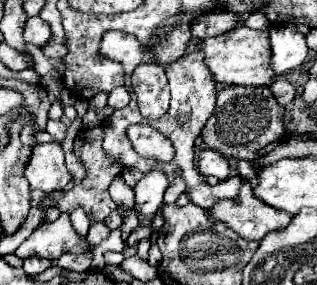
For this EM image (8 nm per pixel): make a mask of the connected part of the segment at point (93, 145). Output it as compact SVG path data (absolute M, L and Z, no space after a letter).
M102 126L82 128L82 130L78 132L76 142L74 142L74 152L76 152L76 156L82 158L82 162L84 162L88 174L86 174L86 178L84 178L78 186L74 186L72 190L68 190L68 192L64 192L64 194L62 194L62 192L54 192L52 196L46 196L46 204L50 204L50 200L54 198L54 200L58 202L58 206L60 206L60 212L72 212L74 208L82 206L82 208L86 210L86 214L88 214L90 218L96 218L96 220L104 220L112 210L116 210L116 202L110 198L108 188L110 188L112 180L122 174L122 168L124 168L124 166L122 166L120 162L112 160L110 156L106 156L106 152L104 152L104 148L102 148L102 140L104 140L104 128L102 128Z

